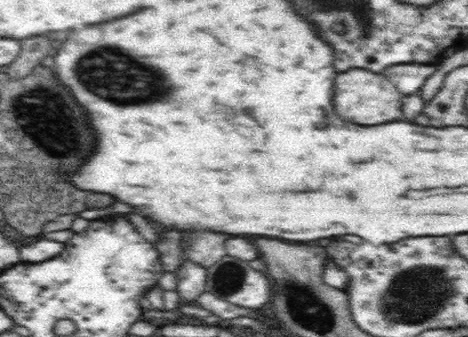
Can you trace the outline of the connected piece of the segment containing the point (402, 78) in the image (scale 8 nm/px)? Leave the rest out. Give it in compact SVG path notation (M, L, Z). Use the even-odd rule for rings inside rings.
M400 64L388 68L388 72L384 72L384 76L388 76L388 80L392 80L392 84L396 84L396 88L402 94L416 94L426 79L436 70L434 65Z

